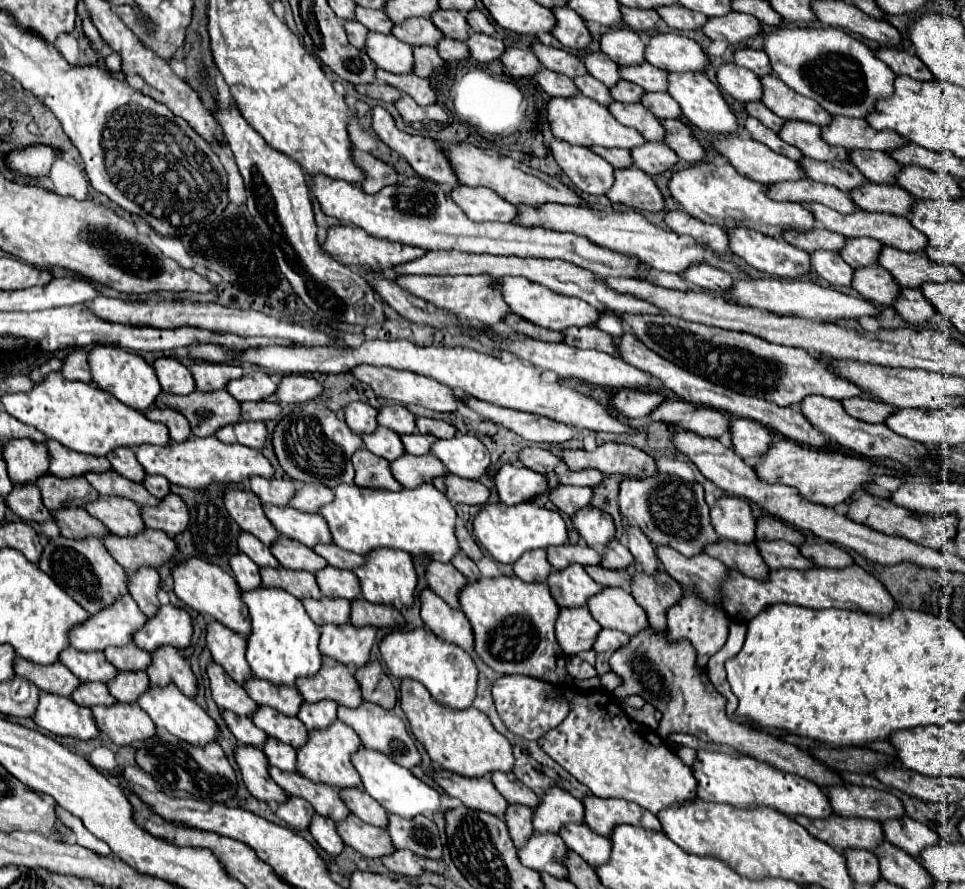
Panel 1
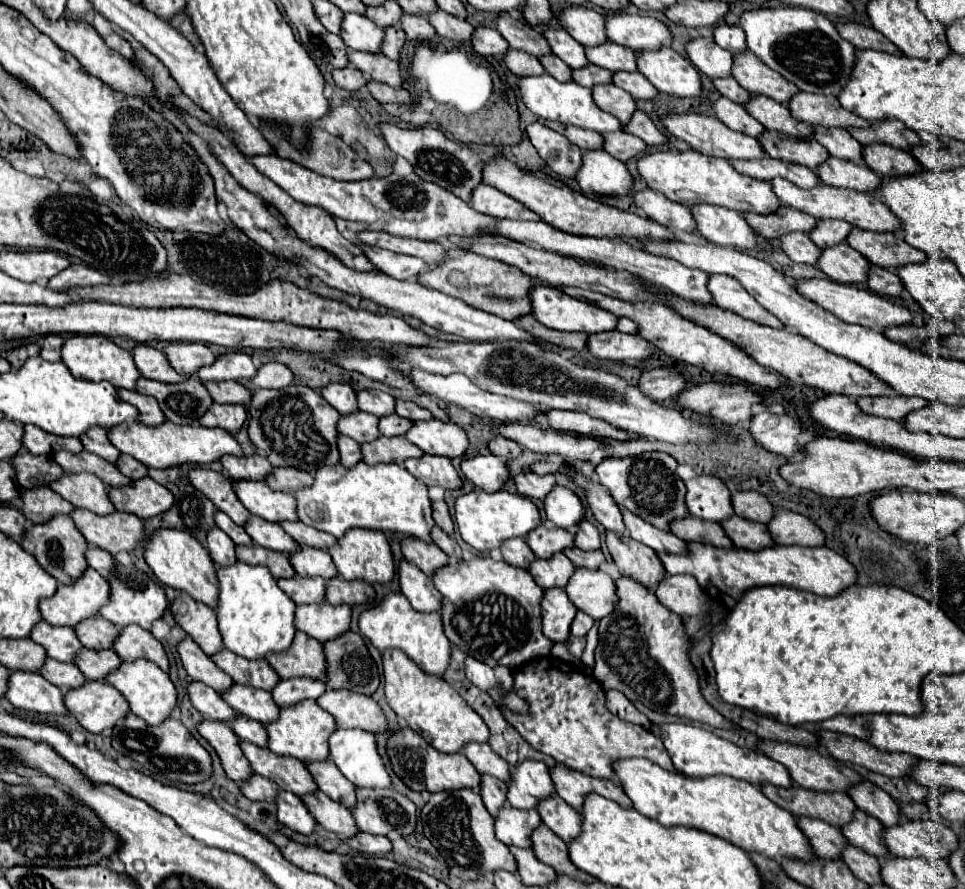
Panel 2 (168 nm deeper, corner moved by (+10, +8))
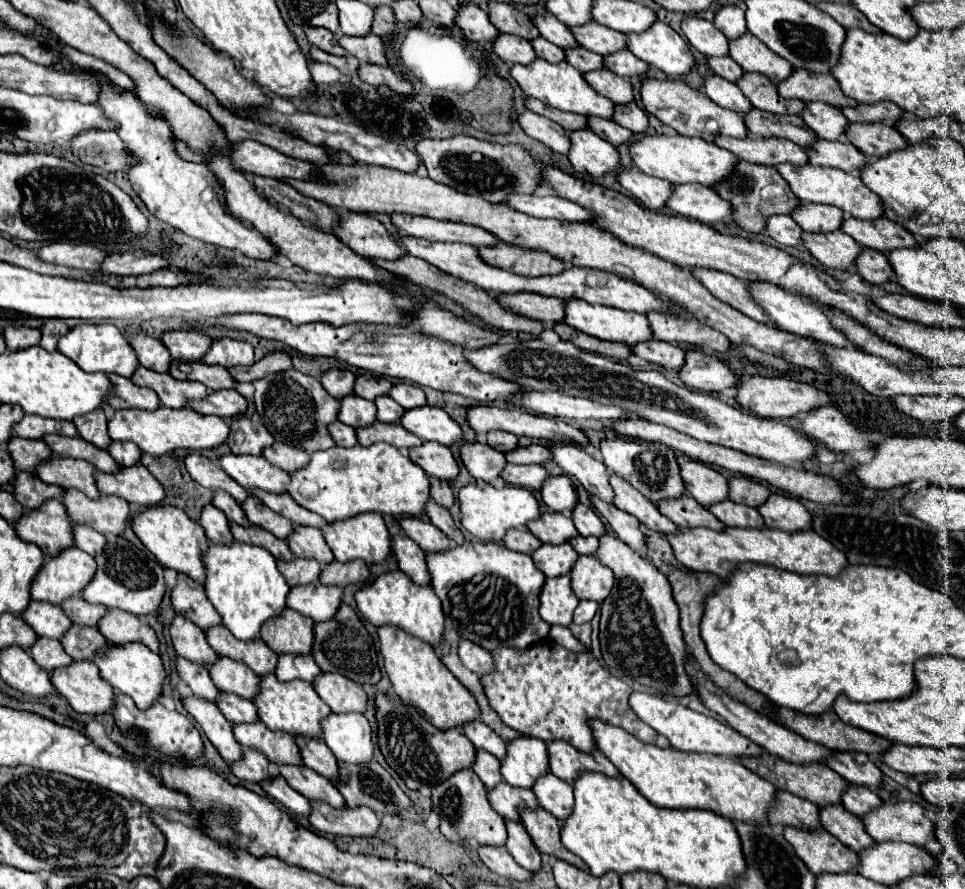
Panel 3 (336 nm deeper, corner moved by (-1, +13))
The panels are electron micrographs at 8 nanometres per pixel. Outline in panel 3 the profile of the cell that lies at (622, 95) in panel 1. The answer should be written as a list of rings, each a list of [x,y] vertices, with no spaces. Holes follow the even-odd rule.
[[[576,47],[576,49],[566,49],[566,63],[570,63],[572,67],[576,67],[582,73],[588,73],[594,69],[602,69],[604,57],[592,53],[584,47]]]

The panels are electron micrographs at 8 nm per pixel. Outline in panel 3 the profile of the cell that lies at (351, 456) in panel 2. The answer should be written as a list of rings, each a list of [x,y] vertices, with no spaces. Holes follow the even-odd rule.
[[[334,421],[330,425],[330,433],[334,437],[334,441],[340,445],[340,447],[356,447],[358,445],[358,437],[356,437],[356,429],[354,427],[348,427],[340,421]]]

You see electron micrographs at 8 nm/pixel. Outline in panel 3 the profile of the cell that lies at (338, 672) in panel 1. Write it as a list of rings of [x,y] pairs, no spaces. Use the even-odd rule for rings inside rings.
[[[288,609],[284,619],[264,625],[262,641],[278,655],[310,655],[314,645],[314,621]]]

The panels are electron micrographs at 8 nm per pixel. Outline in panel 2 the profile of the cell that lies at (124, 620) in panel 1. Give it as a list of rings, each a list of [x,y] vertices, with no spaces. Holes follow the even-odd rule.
[[[87,568],[81,578],[59,584],[53,598],[39,602],[41,618],[53,626],[77,626],[77,622],[99,614],[99,608],[109,600],[109,586],[101,574]]]

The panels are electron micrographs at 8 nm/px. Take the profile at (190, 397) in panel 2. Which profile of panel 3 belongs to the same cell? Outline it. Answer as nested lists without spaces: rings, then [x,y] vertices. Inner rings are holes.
[[[142,365],[134,371],[132,383],[136,383],[138,387],[154,389],[158,393],[162,405],[172,407],[172,409],[188,407],[190,401],[194,401],[194,399],[200,401],[200,399],[208,397],[208,389],[202,383],[178,381],[168,373],[156,373],[156,371],[150,371]]]

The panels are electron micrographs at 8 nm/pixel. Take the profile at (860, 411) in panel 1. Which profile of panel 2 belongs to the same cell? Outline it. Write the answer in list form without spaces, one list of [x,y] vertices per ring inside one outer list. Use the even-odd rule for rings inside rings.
[[[875,396],[875,398],[857,398],[857,406],[865,414],[881,416],[881,418],[891,418],[897,422],[903,422],[907,414],[921,410],[929,404],[925,398],[907,398],[907,396]]]

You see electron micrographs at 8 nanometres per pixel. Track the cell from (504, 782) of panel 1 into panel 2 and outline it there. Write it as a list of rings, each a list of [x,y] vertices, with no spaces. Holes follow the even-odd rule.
[[[471,742],[469,746],[465,746],[463,754],[473,762],[477,772],[491,774],[491,776],[495,776],[495,778],[499,778],[503,782],[509,780],[509,764],[503,758],[499,758],[499,754],[495,754],[491,750],[491,746]]]

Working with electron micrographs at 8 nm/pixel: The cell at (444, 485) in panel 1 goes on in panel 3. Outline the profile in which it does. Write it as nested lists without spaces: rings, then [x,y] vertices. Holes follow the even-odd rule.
[[[424,441],[420,447],[410,449],[410,459],[416,465],[420,465],[428,473],[428,477],[452,481],[460,473],[458,461],[454,459],[452,451],[444,445],[436,445],[432,441]]]

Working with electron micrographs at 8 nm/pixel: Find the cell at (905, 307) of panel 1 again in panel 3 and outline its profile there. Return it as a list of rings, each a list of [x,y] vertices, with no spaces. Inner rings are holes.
[[[864,249],[860,253],[860,257],[856,259],[856,271],[862,279],[866,279],[872,285],[882,285],[894,277],[894,269],[888,257],[872,249]]]

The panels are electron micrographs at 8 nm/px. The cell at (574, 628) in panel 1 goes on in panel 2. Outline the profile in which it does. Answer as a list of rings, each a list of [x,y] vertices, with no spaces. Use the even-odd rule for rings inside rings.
[[[563,588],[547,590],[541,602],[541,620],[543,620],[543,634],[551,642],[565,642],[571,630],[571,620],[575,618],[577,608],[569,600]]]

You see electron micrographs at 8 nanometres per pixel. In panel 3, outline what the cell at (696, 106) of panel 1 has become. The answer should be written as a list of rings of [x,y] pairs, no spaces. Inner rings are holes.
[[[656,21],[644,33],[628,33],[628,51],[648,65],[658,67],[672,79],[688,75],[694,67],[694,57],[686,41],[666,23]]]

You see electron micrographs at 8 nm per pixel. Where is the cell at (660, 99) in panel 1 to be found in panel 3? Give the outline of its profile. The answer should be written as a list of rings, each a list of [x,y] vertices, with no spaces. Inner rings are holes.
[[[614,53],[612,57],[604,57],[604,67],[614,71],[618,77],[646,77],[650,65],[640,61],[634,53]]]

